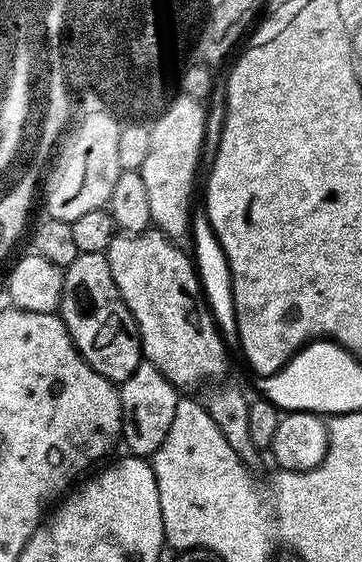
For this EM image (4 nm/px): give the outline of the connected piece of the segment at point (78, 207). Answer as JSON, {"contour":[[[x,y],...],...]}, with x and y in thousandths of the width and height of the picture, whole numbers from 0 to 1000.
{"contour":[[[268,192],[215,226],[207,222],[169,247],[155,272],[146,276],[149,297],[122,317],[122,335],[127,327],[127,375],[135,386],[180,395],[204,395],[221,384],[235,384],[240,377],[279,374],[296,365],[309,349],[309,335],[320,329],[320,288],[331,288],[320,279],[320,256],[331,249],[337,224],[323,217],[318,205],[290,192]]]}

